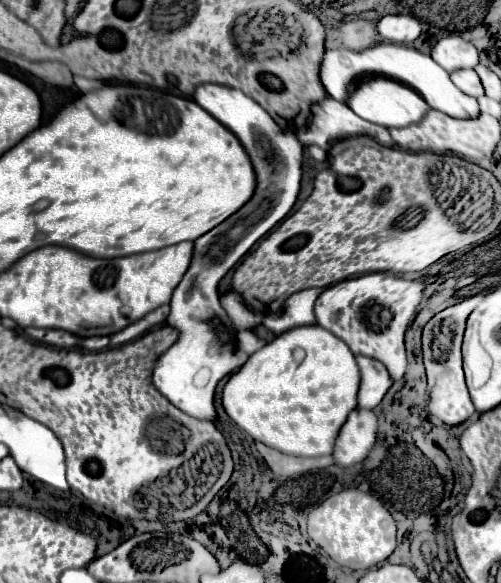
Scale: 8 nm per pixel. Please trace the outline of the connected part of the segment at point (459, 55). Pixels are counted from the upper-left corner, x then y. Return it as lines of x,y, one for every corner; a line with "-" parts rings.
452,34
442,38
434,50
432,58
448,72
460,70
460,68
474,68
478,64
478,50
472,42
462,40
460,36

